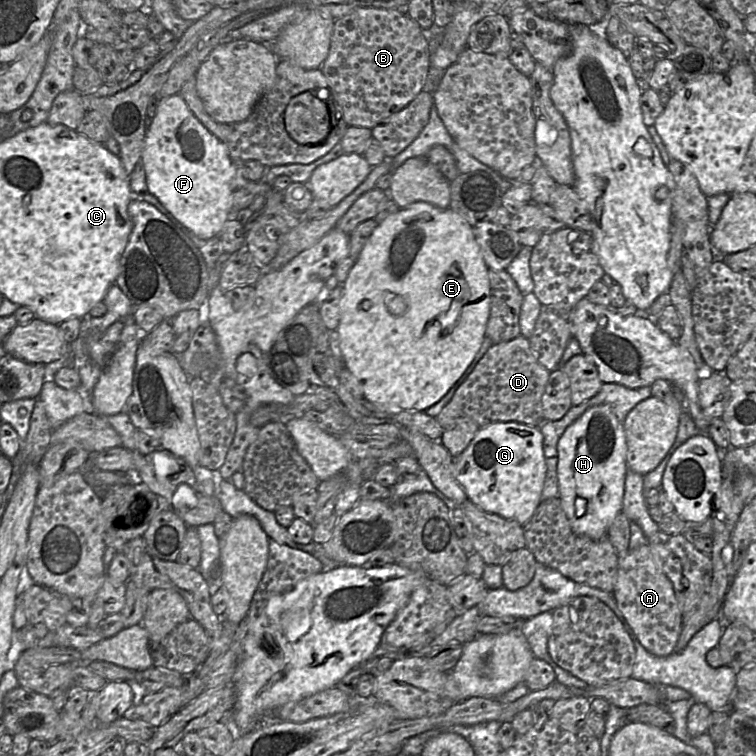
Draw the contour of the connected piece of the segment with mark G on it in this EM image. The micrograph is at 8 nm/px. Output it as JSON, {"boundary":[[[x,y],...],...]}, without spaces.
{"boundary":[[[510,421],[479,427],[467,448],[453,458],[453,464],[459,486],[474,505],[523,526],[541,503],[545,460],[540,429]]]}

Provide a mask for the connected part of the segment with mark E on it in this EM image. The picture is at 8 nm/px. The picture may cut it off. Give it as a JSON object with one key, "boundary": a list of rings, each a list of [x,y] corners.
{"boundary":[[[415,202],[386,218],[374,229],[362,248],[346,281],[342,284],[339,302],[340,320],[337,327],[339,345],[345,367],[359,382],[363,397],[373,404],[398,406],[403,411],[426,411],[442,399],[464,374],[478,353],[483,340],[490,311],[489,269],[476,241],[473,227],[450,207],[441,209],[426,202]]]}

